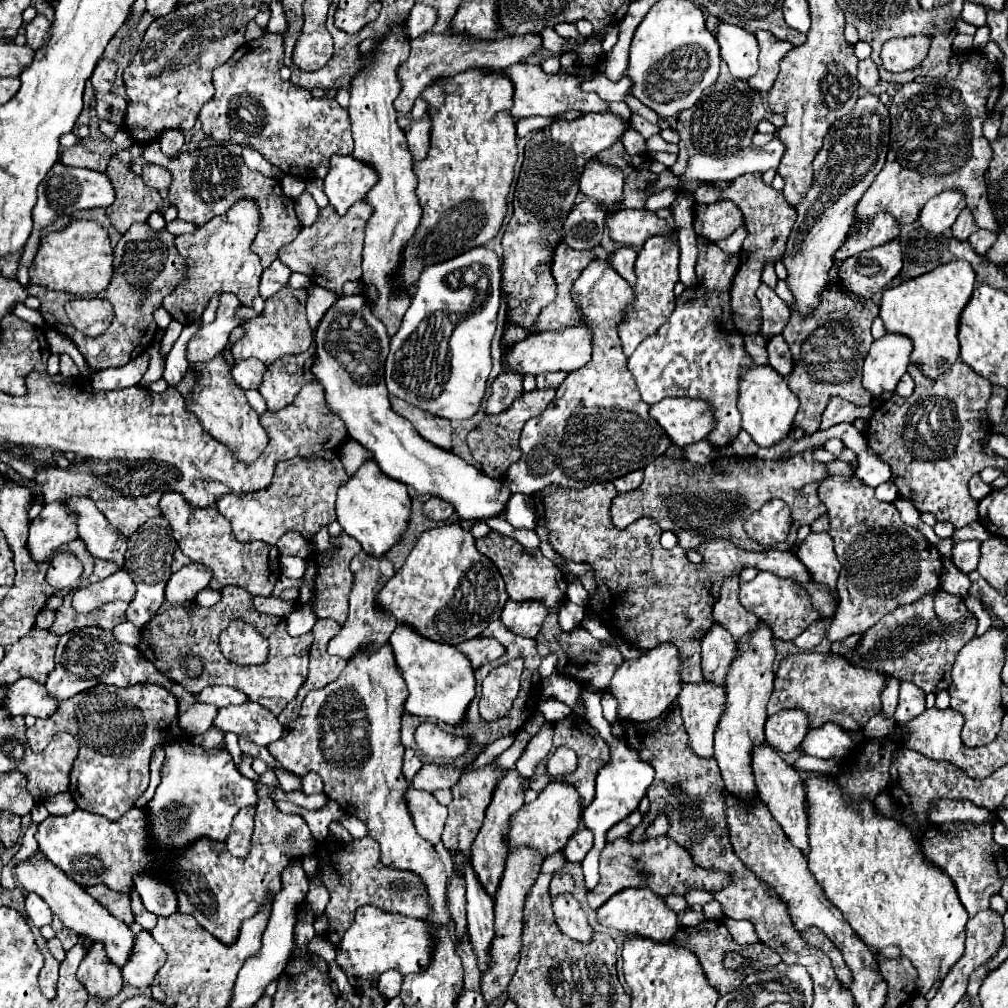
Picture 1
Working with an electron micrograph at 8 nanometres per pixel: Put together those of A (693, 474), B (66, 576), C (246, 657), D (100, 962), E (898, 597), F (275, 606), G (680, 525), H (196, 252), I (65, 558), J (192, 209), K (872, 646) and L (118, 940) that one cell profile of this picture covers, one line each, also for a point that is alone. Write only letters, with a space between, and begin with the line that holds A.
A G
B I
C
D
E
F
H
J
K
L

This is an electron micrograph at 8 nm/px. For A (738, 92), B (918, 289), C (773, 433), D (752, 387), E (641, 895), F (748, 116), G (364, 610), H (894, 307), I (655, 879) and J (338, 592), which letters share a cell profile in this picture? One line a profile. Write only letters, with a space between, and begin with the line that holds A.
A F
B H
C D
E
G
I
J

